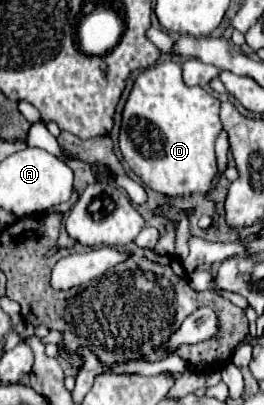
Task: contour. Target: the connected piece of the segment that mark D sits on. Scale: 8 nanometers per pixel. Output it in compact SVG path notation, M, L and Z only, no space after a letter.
M162 59L156 65L140 71L134 79L132 91L122 109L122 125L118 137L120 153L124 155L130 169L154 191L160 191L168 197L178 197L178 195L184 197L184 195L192 195L194 191L206 193L216 175L214 143L222 131L218 111L220 111L220 101L216 97L212 97L202 87L184 85L182 69L178 61Z

